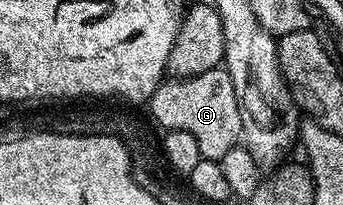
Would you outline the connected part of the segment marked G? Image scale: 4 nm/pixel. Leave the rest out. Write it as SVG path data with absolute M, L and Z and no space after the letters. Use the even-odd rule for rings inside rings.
M224 67L212 68L203 74L166 78L148 100L147 108L153 111L153 116L162 124L165 130L187 130L199 142L202 160L221 161L227 150L238 147L242 143L241 119L239 118L239 102L235 98L235 86L231 86L231 78Z

